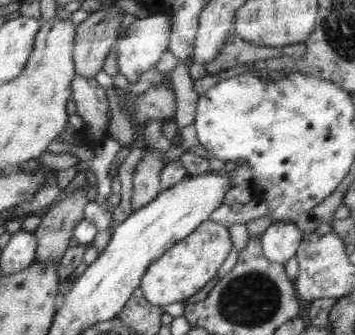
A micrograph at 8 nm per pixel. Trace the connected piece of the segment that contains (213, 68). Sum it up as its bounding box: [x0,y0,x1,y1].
[204,30,281,75]

